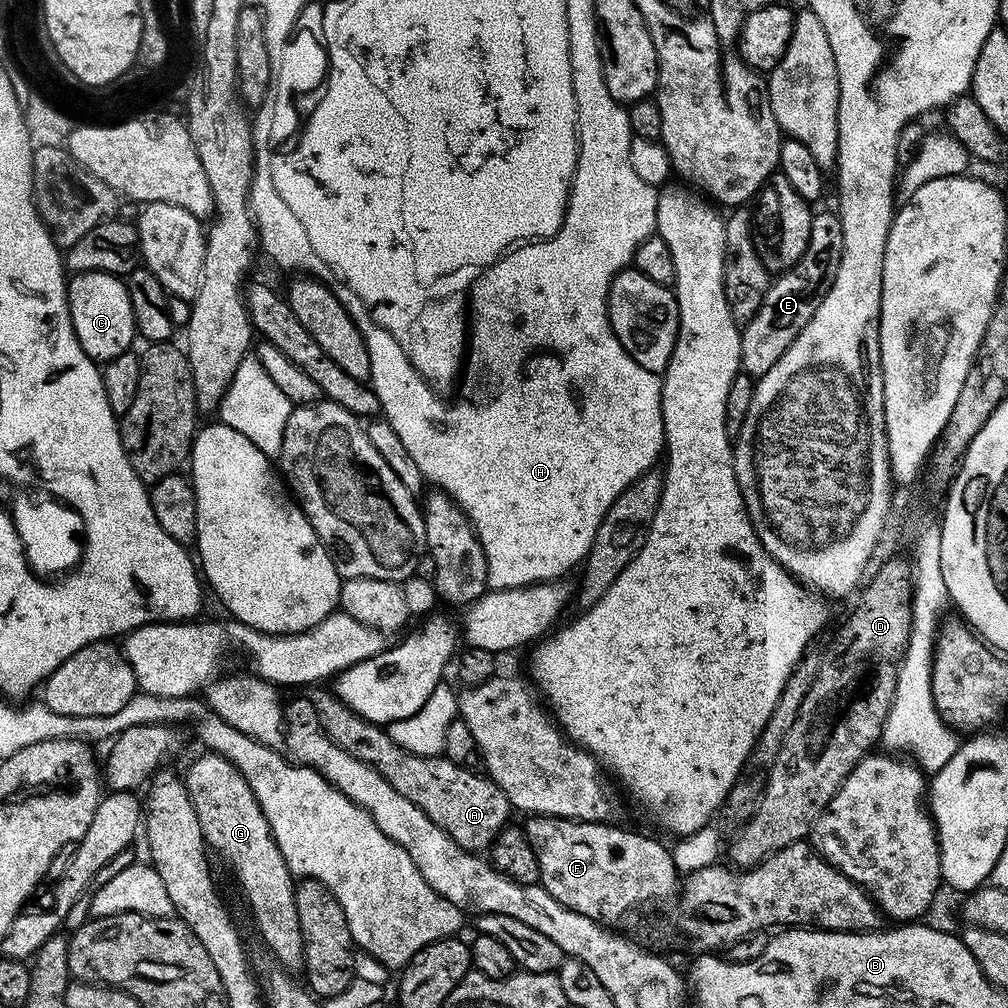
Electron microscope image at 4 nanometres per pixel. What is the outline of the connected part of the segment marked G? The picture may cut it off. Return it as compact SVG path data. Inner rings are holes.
M205 751L188 768L188 773L183 773L184 785L192 799L194 810L198 814L198 822L202 826L204 843L209 849L217 848L224 855L226 863L232 867L244 896L248 899L248 908L252 911L252 920L256 923L256 932L260 940L272 951L276 958L275 963L289 973L296 974L304 967L304 939L302 926L298 922L298 906L296 905L296 884L292 872L282 858L282 850L272 837L270 826L258 806L258 798L254 798L254 790L242 778L242 774L226 758L217 756L215 752Z

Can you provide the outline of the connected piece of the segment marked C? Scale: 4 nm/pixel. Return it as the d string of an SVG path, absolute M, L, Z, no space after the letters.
M77 272L68 280L68 309L70 310L70 322L74 326L74 334L86 350L91 360L107 362L118 358L118 354L129 351L133 347L132 339L137 339L136 323L134 322L134 310L130 306L130 294L128 285L115 272Z

